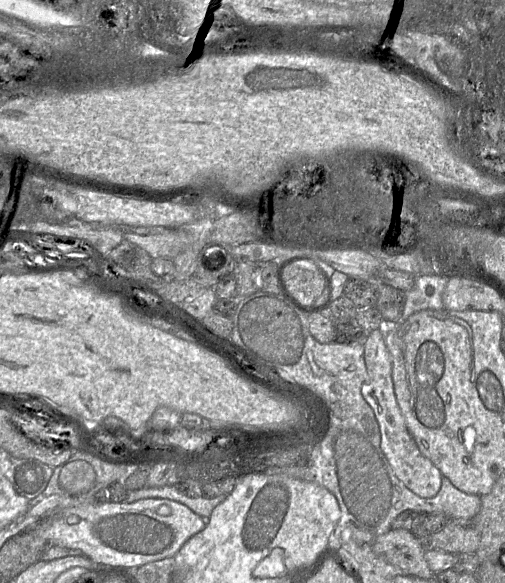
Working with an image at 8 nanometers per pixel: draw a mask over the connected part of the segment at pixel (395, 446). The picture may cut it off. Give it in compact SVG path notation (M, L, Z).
M382 330L369 333L364 341L364 360L367 379L361 387L361 394L372 408L379 425L381 450L397 478L413 493L422 498L435 496L441 487L442 473L418 449L408 431L406 421L398 406L392 380L392 363Z

